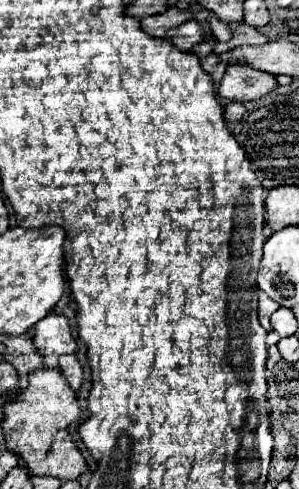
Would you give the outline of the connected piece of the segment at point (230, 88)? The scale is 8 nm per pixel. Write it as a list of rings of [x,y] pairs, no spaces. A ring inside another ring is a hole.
[[[227,66],[217,94],[227,102],[249,102],[269,94],[275,86],[277,82],[271,74],[261,74],[251,66]]]

